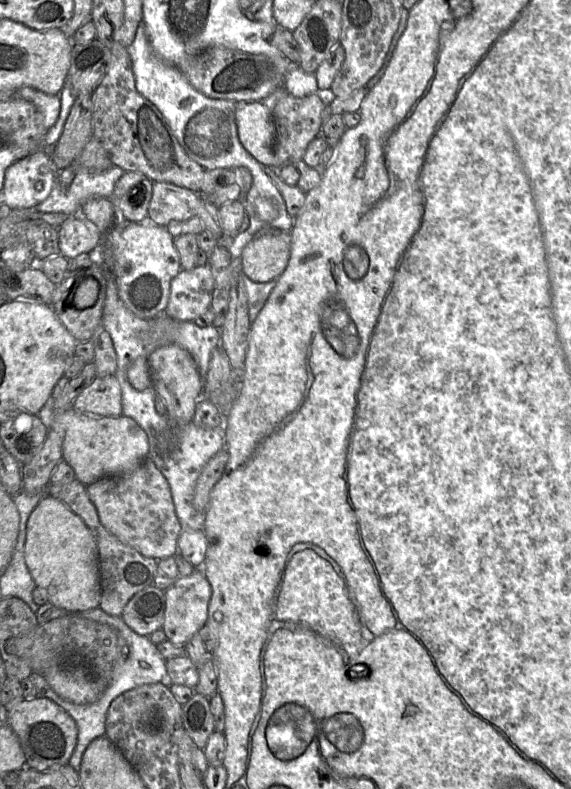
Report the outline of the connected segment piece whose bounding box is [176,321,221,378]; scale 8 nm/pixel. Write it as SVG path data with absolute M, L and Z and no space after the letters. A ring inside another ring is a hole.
M179 321L176 344L192 355L202 378L205 378L211 352L221 345L220 328L214 325L200 327L194 321Z

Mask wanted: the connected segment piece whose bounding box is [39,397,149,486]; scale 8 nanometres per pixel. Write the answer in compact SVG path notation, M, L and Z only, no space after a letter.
M49 398L39 412L40 418L48 425L48 428L53 421L63 424L63 458L74 469L76 479L86 486L103 477L126 476L135 471L148 457L148 436L134 419L124 415L101 416L80 411L74 407L54 413L52 409L54 400L55 398Z

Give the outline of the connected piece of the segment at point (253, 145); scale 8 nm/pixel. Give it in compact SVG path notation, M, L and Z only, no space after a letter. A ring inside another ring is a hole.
M261 101L240 102L235 114L243 147L266 168L275 169L275 126L269 107Z

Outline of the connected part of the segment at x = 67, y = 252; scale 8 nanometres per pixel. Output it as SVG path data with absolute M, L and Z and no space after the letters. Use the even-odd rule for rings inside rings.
M81 211L67 218L58 227L60 254L74 259L83 253L90 253L102 241L102 233Z

